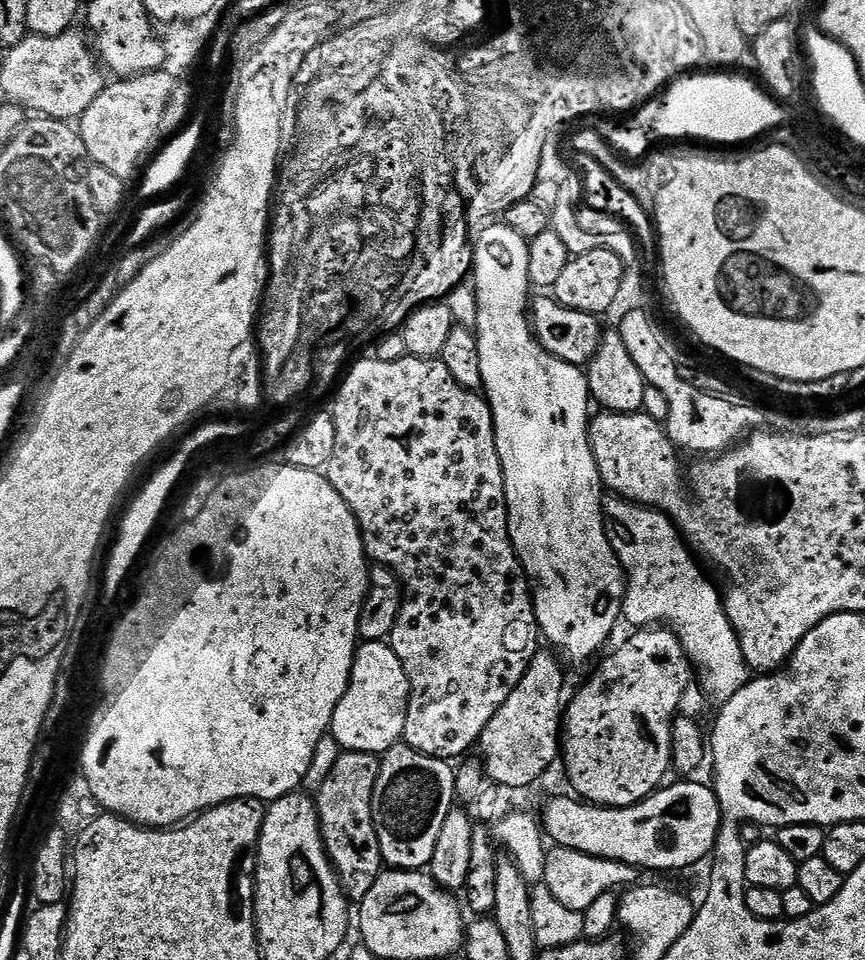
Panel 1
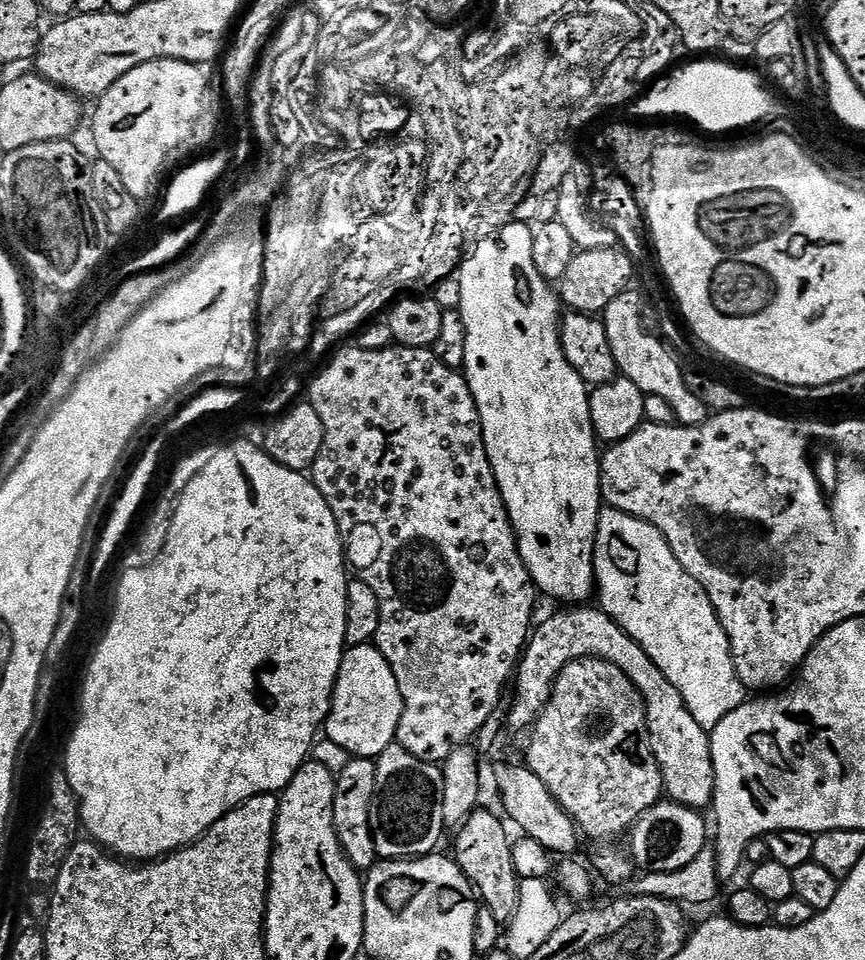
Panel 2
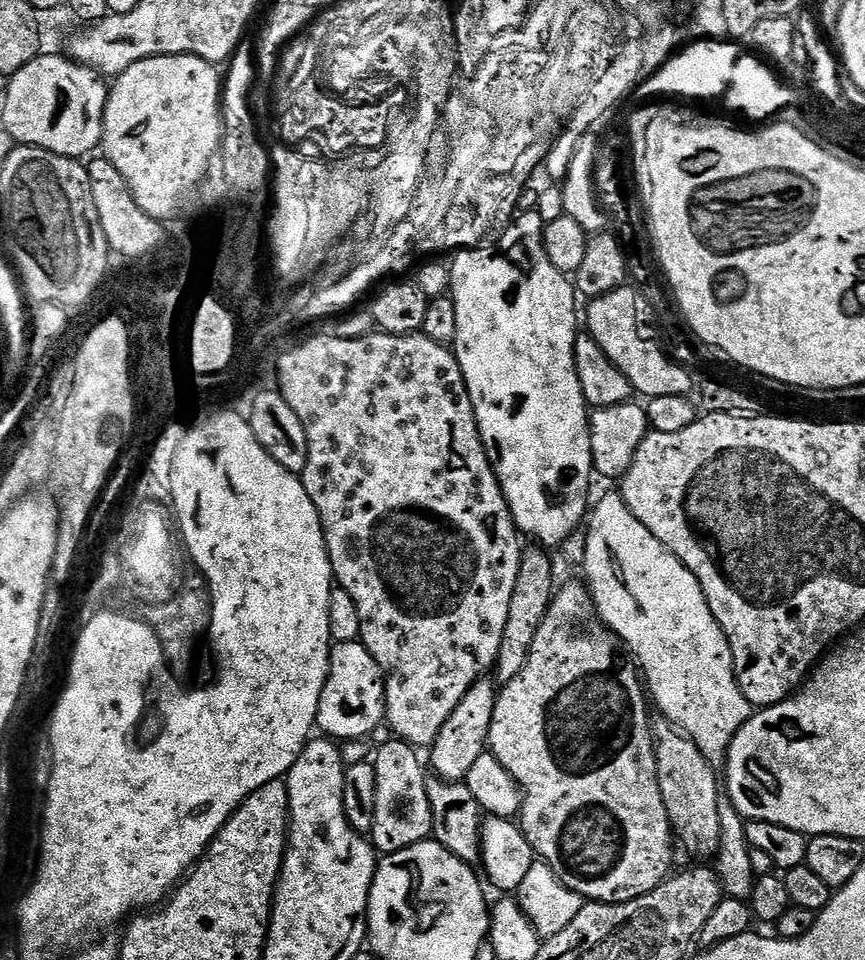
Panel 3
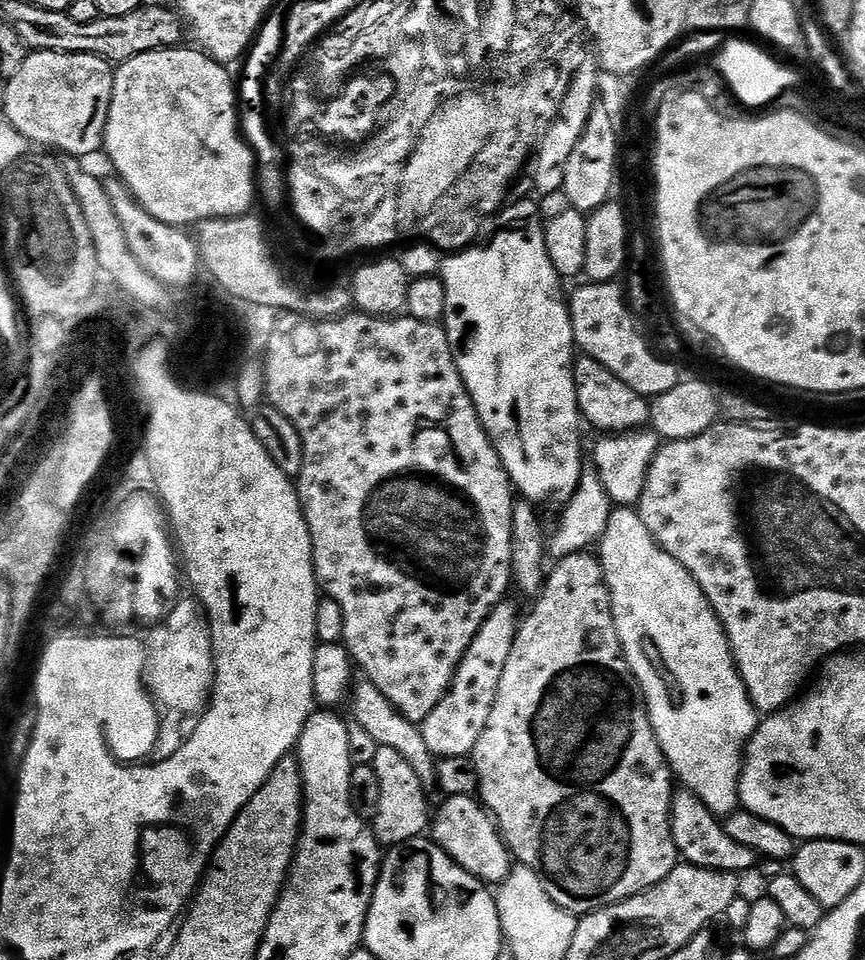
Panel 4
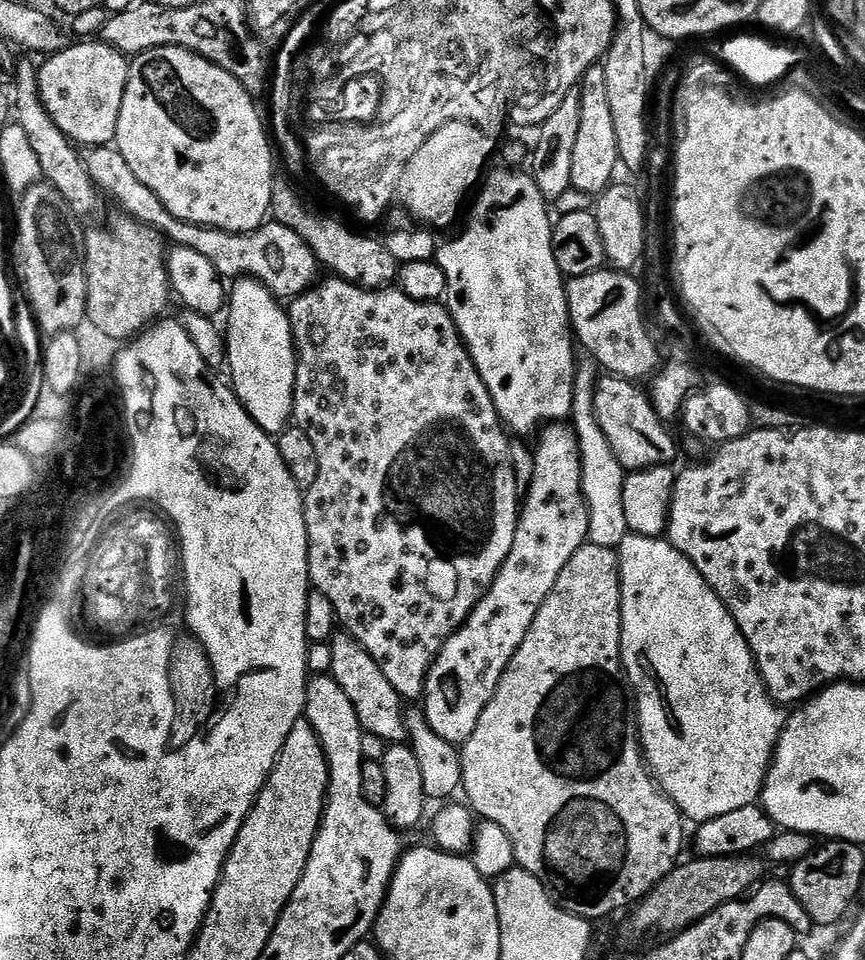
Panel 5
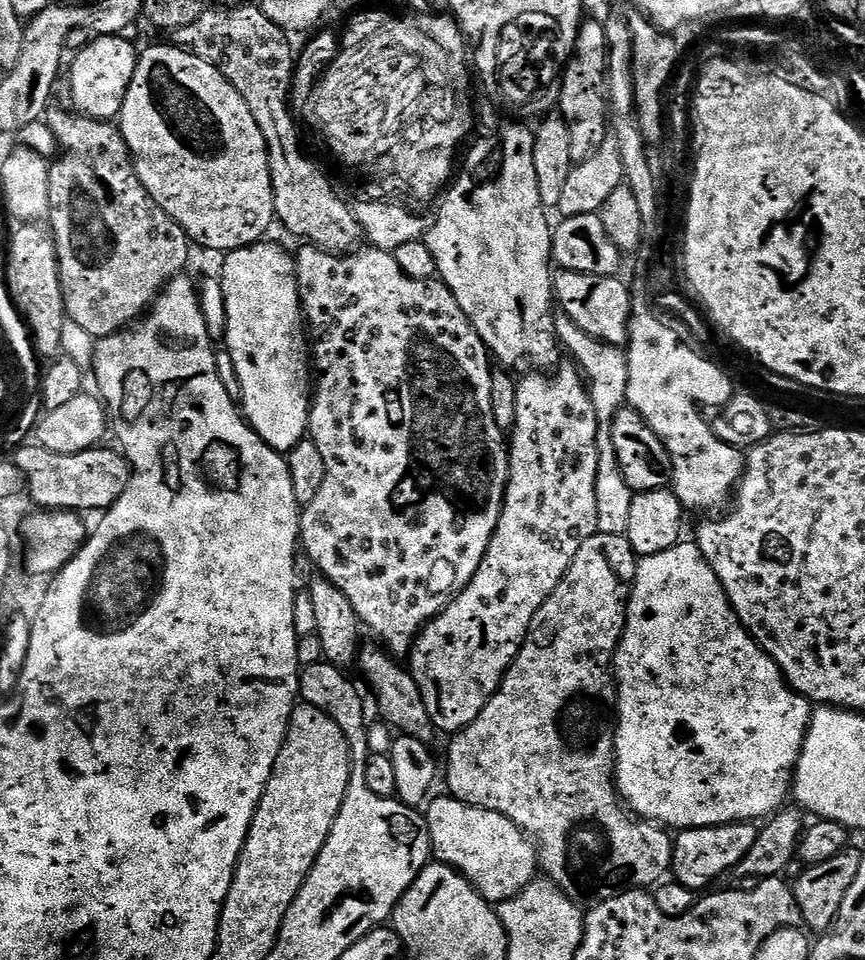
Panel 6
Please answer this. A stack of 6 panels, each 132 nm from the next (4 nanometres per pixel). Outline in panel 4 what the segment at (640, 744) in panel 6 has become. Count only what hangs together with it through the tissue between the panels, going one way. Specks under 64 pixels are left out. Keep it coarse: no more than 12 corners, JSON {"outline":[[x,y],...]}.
{"outline":[[617,507],[598,545],[675,779],[741,807],[761,713],[706,594]]}

